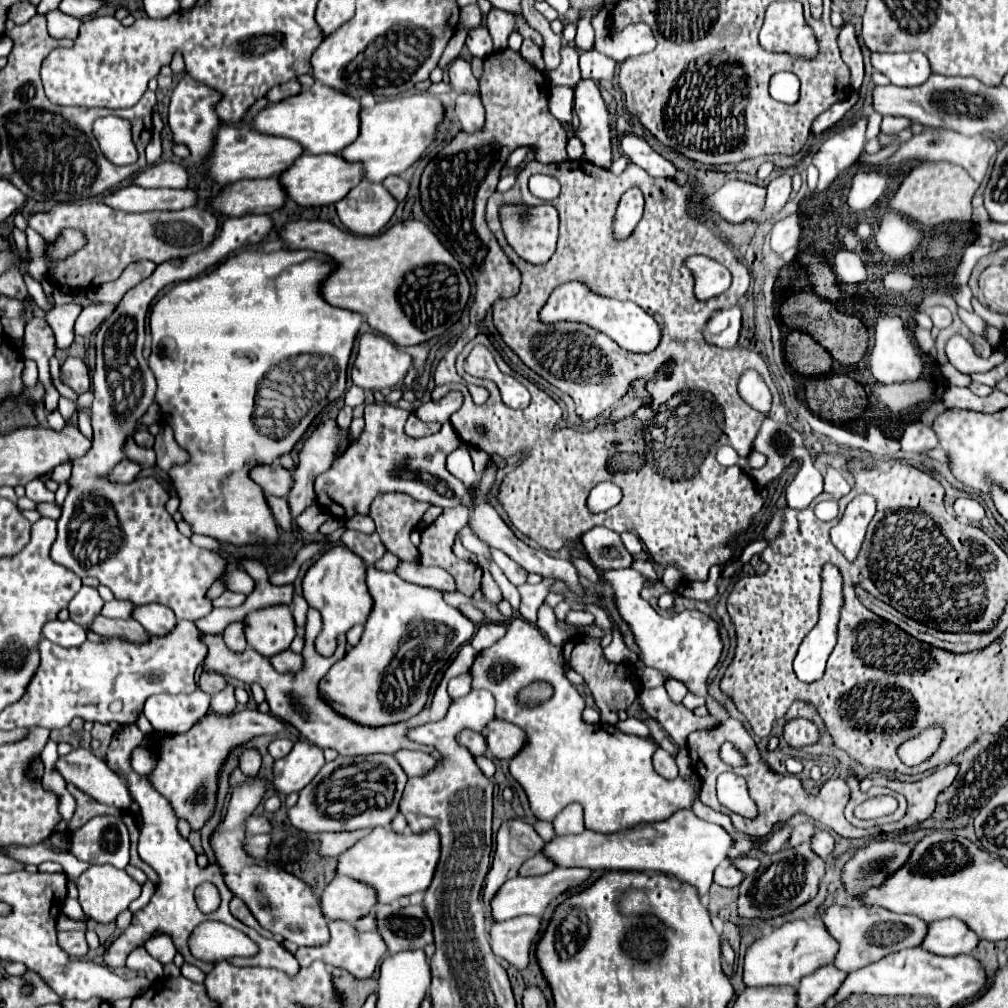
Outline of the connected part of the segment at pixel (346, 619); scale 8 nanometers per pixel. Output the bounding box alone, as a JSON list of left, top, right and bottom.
[302,546,372,654]

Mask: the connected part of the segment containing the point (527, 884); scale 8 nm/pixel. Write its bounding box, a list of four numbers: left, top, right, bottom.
[490,868,590,922]

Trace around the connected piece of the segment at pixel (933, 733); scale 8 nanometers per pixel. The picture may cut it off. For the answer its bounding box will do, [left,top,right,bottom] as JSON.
[898,726,944,766]

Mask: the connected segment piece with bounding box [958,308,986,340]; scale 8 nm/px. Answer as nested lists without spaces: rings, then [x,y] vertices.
[[[958,310],[958,316],[962,318],[962,322],[976,334],[976,336],[980,336],[980,338],[984,338],[986,340],[986,322],[978,316],[978,314],[974,314],[974,312],[966,312],[966,310]]]

